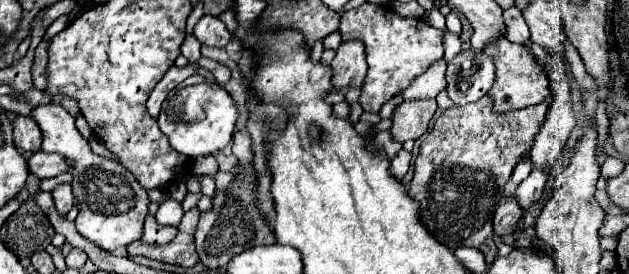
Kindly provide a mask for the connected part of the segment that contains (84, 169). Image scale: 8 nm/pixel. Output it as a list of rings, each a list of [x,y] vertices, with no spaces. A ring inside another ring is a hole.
[[[58,104],[36,106],[30,112],[30,116],[38,122],[38,128],[42,130],[42,152],[56,152],[62,154],[64,158],[74,160],[72,188],[76,204],[80,208],[76,218],[78,232],[108,252],[114,252],[118,248],[128,246],[134,240],[140,240],[150,198],[146,190],[138,184],[134,174],[128,168],[124,168],[120,162],[96,156],[88,140],[82,138],[80,132],[76,130],[74,118],[68,114],[66,108]]]

